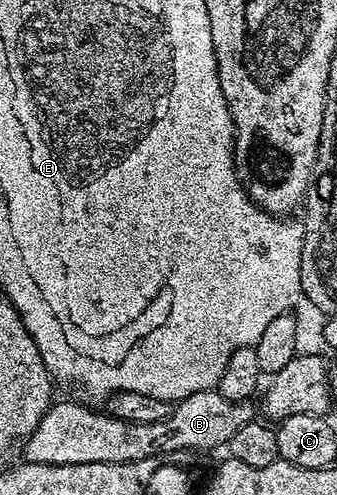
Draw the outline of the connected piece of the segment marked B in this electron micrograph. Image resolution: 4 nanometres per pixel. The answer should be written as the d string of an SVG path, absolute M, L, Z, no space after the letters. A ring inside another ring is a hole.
M216 389L191 393L191 397L180 400L174 406L173 414L163 417L163 421L150 423L132 423L117 419L104 410L92 411L81 403L54 402L49 412L39 421L39 425L24 440L26 463L46 463L47 465L91 465L92 463L126 463L143 461L143 457L166 457L176 451L213 451L216 447L224 448L235 437L235 432L243 425L254 422L255 407L252 402L236 403L227 401Z

